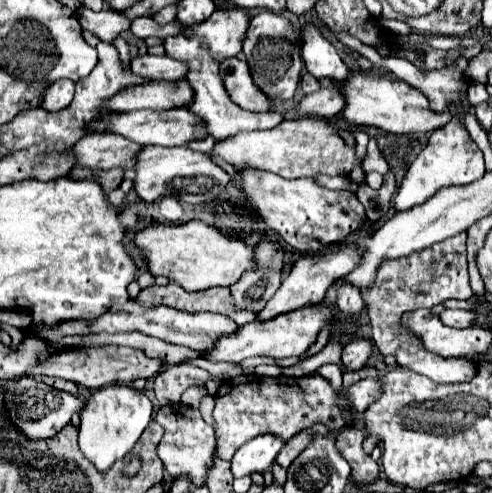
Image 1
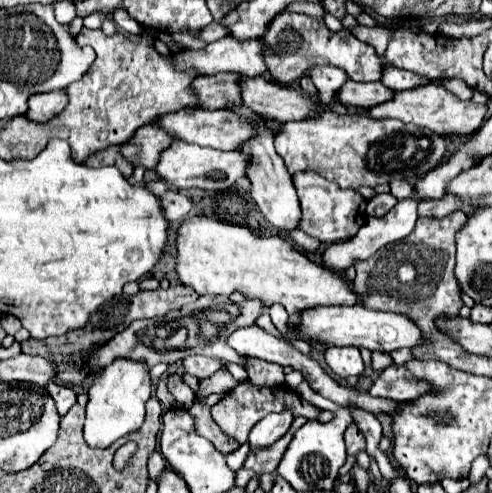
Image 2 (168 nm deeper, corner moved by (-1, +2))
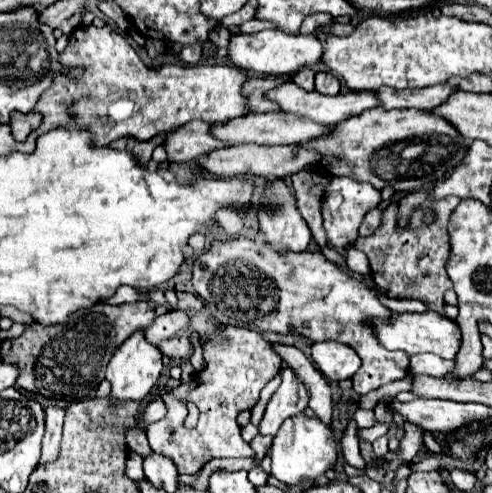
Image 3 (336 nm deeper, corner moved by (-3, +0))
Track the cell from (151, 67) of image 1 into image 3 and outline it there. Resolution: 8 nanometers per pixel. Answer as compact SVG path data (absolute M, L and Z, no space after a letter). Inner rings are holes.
M261 30L257 34L231 36L229 48L227 48L227 58L241 72L283 78L283 76L289 76L289 74L305 68L305 66L315 66L321 60L321 44L311 34L309 36L303 36L303 34L289 36L279 30Z

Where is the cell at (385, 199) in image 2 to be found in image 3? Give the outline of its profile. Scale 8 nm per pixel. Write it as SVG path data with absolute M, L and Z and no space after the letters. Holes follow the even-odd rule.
M375 208L373 212L369 212L369 214L365 216L361 228L359 228L359 236L369 236L375 228L379 228L381 216L383 216L383 210L379 210L379 208Z

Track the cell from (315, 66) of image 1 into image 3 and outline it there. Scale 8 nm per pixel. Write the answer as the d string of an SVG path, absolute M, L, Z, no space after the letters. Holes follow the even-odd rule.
M317 72L315 74L315 90L335 96L335 94L339 94L339 80L331 72Z

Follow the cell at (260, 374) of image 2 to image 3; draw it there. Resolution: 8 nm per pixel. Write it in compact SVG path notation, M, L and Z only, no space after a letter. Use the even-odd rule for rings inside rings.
M225 324L221 336L229 340L225 346L213 346L211 338L207 338L207 366L201 370L191 382L181 384L173 392L161 390L161 398L165 400L169 412L163 420L147 426L147 438L153 452L171 458L177 464L179 474L195 474L205 462L211 458L241 458L253 456L251 446L241 438L241 428L237 424L237 416L241 410L255 406L263 386L281 370L281 360L273 352L271 342L267 342L259 332ZM239 340L245 340L239 344ZM249 376L251 378L249 378ZM187 404L195 404L199 408L199 422L193 430L185 428Z

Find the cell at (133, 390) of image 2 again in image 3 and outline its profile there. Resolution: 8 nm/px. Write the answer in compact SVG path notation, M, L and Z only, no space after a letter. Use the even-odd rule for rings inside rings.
M133 332L113 354L111 362L107 364L107 372L105 378L111 384L111 408L115 408L115 404L121 404L125 400L143 400L147 398L147 394L151 392L151 388L157 384L159 376L161 376L161 354L157 350L157 346L149 344L143 336L143 332Z

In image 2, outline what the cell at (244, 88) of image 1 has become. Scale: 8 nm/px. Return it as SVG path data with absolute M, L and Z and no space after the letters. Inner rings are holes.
M241 76L241 96L253 112L265 112L275 120L307 120L321 114L325 108L291 86L271 82L263 76Z

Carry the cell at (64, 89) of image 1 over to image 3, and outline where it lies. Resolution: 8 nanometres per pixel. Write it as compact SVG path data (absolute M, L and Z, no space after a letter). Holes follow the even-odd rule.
M15 112L11 116L11 130L13 130L13 136L17 140L25 140L29 136L29 132L33 132L35 128L39 128L43 122L43 114L39 112L31 112L31 114L19 114Z

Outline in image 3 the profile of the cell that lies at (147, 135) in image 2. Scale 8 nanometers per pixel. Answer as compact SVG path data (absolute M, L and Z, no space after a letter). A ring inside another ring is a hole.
M189 122L187 126L179 126L179 130L171 130L165 134L163 148L167 152L169 162L187 162L195 160L215 148L223 148L227 144L209 136L207 122Z

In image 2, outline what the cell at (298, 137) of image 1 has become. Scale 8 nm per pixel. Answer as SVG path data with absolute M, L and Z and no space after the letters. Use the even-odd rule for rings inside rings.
M325 110L317 120L301 120L287 122L285 132L275 136L277 154L285 160L289 172L313 170L327 180L337 182L341 188L359 188L359 186L377 186L389 184L393 180L415 180L425 176L437 164L441 164L447 154L447 140L441 134L435 134L427 128L419 128L415 124L405 124L393 118L371 118L369 114L335 114L333 110Z

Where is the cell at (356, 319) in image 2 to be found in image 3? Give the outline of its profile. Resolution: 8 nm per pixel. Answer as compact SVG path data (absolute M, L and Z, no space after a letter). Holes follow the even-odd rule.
M391 312L389 320L373 318L371 328L375 330L379 344L383 344L387 350L403 350L409 356L431 352L441 358L453 360L461 346L461 330L457 328L457 324L453 320L447 320L439 314L435 314L435 312L423 312L423 314L419 314L419 312L403 312L403 314Z

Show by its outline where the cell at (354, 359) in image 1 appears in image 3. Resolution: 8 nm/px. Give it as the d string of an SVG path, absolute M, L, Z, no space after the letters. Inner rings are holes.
M319 342L319 344L313 344L311 350L313 350L313 354L311 354L313 362L329 380L339 382L345 378L353 378L353 374L361 366L361 358L347 344Z

